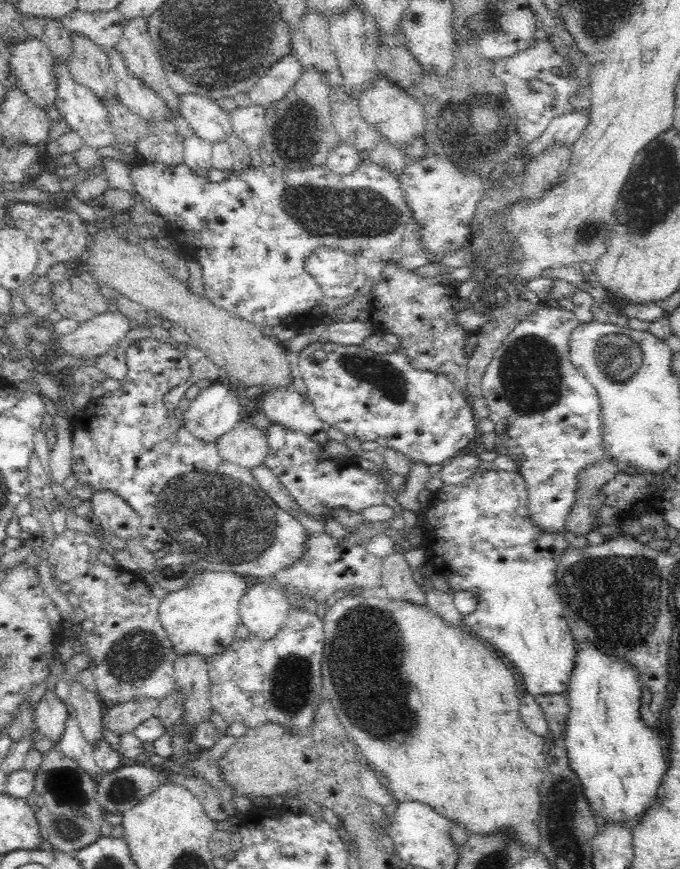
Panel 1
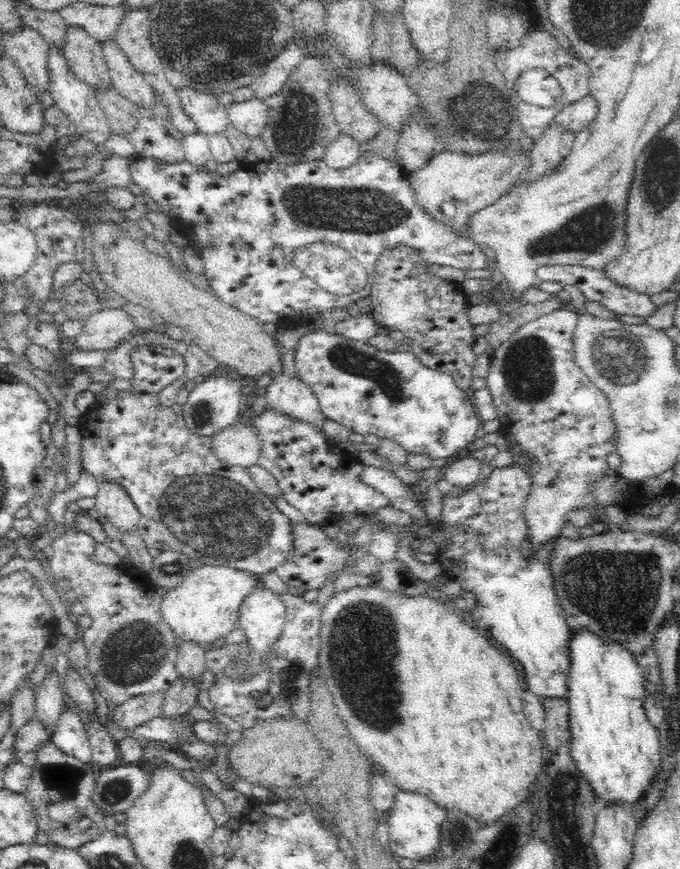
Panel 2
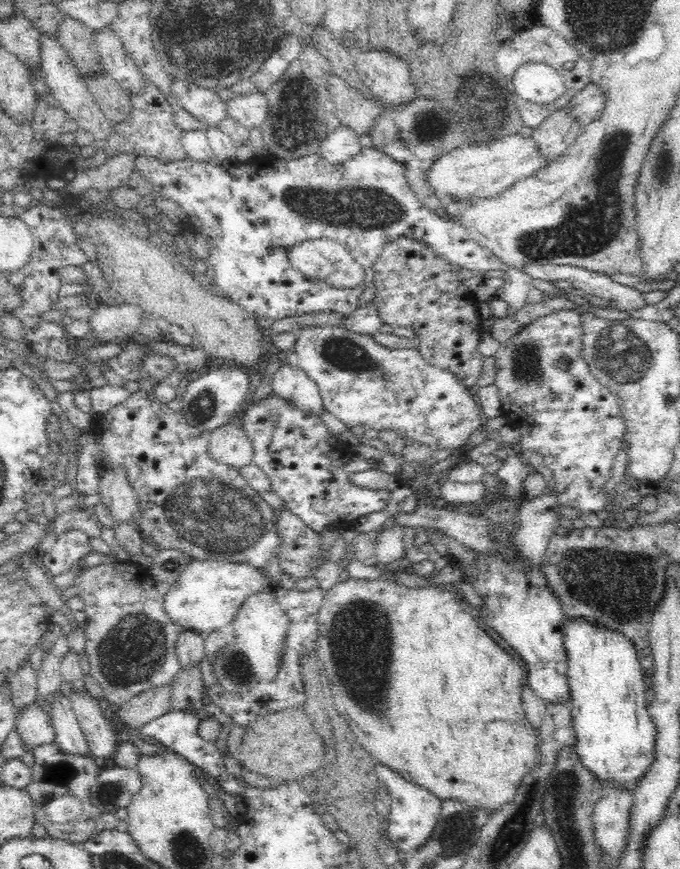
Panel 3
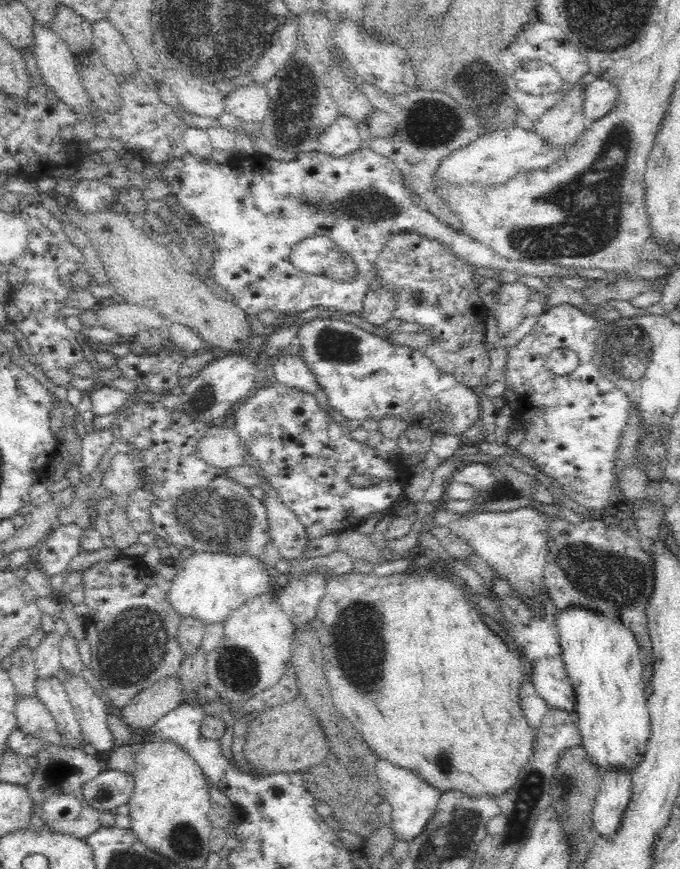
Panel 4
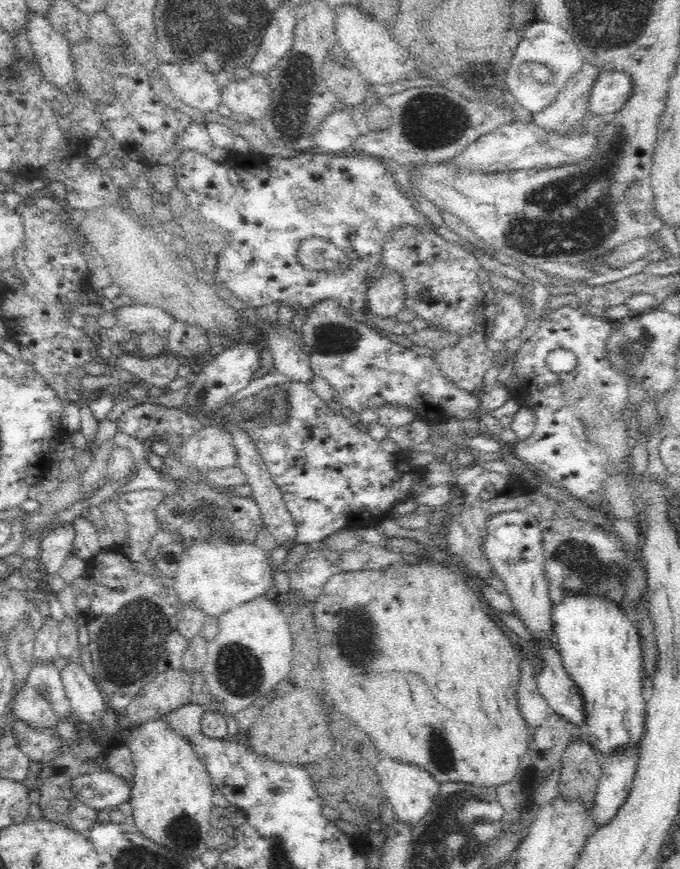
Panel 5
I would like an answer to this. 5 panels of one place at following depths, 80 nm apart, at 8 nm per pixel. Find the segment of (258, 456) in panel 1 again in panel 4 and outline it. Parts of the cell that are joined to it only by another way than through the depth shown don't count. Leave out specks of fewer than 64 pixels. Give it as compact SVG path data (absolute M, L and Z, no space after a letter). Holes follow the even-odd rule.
M233 425L209 427L197 444L197 455L218 468L234 468L245 464L250 452Z

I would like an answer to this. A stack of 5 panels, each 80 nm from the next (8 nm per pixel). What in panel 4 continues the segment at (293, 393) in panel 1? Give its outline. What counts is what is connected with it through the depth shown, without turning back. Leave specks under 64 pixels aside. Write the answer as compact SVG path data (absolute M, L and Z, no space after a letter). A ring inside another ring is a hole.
M301 352L283 353L273 364L276 382L300 389L308 393L315 393L319 384L312 371L306 366L306 361Z

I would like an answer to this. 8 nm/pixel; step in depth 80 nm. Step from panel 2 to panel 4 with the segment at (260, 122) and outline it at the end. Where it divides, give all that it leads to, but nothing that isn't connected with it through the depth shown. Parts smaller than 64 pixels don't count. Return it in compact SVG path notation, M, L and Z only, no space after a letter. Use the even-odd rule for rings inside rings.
M252 82L248 86L236 87L229 96L224 97L225 111L234 114L246 125L260 124L269 110L269 95L265 84Z

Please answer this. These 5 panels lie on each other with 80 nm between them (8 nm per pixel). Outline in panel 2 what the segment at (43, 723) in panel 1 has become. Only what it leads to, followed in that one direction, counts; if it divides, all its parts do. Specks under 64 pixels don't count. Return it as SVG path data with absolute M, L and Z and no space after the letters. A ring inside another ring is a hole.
M48 671L42 684L35 692L35 715L40 723L50 731L52 736L63 706L66 705L60 688L60 678L55 671Z

